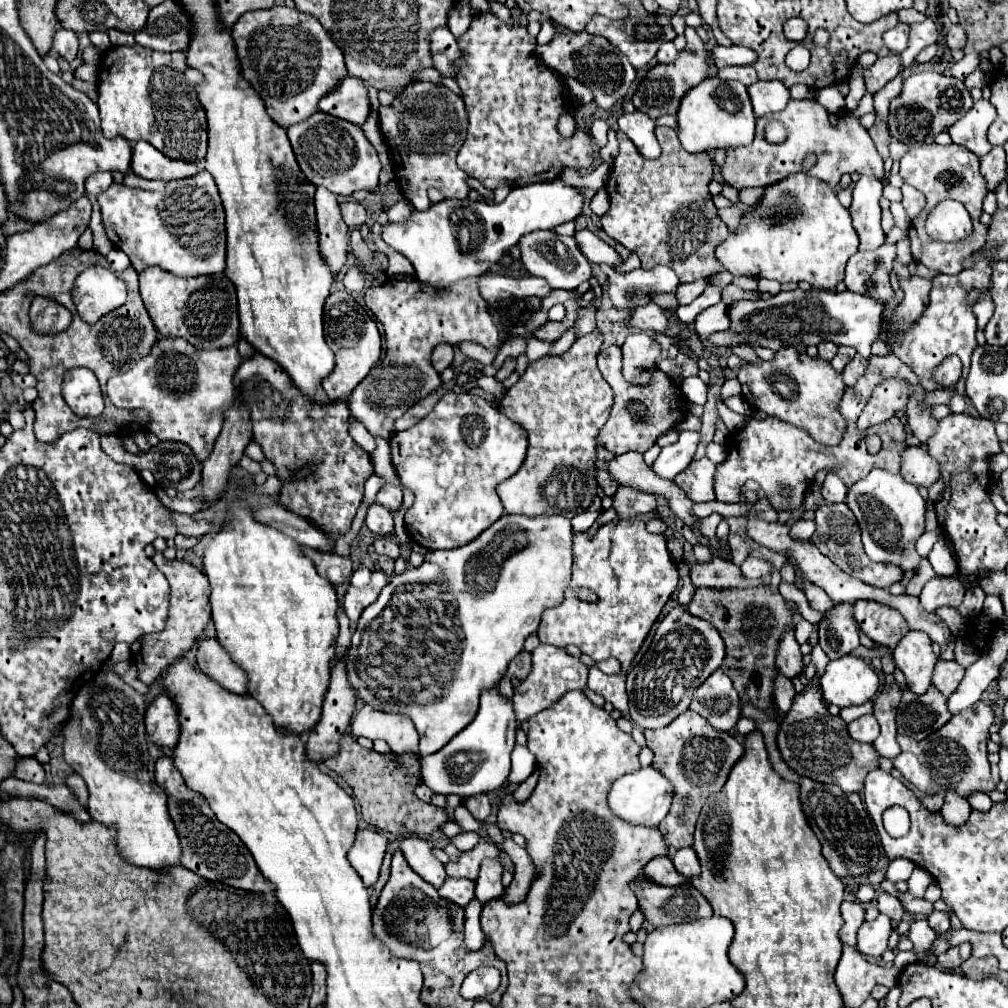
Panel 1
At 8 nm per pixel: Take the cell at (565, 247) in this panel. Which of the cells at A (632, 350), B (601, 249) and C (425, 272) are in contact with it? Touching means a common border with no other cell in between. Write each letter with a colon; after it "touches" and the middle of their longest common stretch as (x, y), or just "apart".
A: apart
B: touches (581, 250)
C: touches (533, 231)

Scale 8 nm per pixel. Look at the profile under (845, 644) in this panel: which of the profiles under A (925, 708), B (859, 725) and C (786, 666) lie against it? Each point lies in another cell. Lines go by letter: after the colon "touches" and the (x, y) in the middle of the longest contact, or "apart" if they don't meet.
A: apart
B: apart
C: apart

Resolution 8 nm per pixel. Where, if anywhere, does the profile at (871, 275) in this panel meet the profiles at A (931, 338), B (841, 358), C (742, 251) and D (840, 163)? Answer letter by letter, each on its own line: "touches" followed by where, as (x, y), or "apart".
A: apart
B: apart
C: touches (846, 265)
D: apart

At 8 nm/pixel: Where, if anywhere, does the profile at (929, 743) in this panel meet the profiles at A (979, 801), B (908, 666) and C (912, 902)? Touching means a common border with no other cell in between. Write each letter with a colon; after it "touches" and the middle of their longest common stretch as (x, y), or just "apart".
A: touches (976, 790)
B: apart
C: apart

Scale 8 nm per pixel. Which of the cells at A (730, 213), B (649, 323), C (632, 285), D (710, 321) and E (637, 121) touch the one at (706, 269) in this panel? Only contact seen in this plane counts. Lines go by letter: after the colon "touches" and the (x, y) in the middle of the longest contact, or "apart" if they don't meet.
A: touches (723, 221)
B: apart
C: touches (663, 265)
D: apart
E: touches (638, 149)

